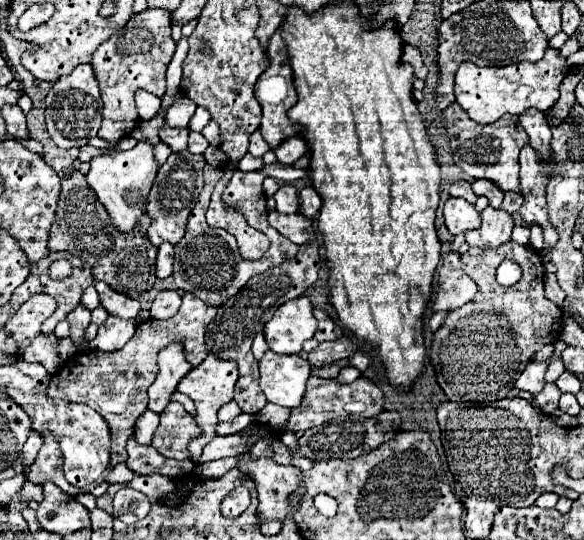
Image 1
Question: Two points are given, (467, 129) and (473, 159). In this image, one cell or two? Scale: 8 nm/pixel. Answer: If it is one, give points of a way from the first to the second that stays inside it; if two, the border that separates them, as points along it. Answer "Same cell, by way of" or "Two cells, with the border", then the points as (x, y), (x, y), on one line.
Same cell, by way of (462, 143)

